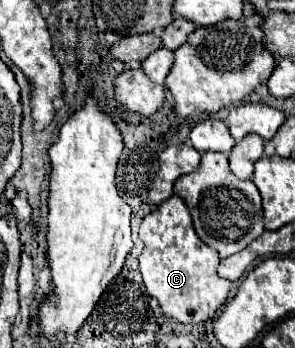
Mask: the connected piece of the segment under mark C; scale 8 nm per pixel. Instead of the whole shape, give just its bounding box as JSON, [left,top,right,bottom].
[140,196,230,324]

